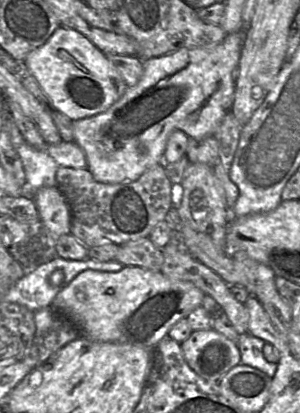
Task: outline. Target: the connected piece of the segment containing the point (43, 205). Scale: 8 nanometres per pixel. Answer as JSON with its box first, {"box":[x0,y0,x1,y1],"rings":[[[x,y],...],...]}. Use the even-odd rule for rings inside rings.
{"box":[30,187,71,238],"rings":[[[42,187],[30,195],[37,207],[39,220],[57,238],[70,233],[71,212],[58,187]]]}

